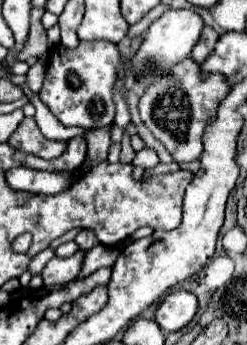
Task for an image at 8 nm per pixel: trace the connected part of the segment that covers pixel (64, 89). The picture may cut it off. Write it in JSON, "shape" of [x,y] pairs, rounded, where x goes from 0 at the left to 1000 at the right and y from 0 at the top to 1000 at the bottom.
{"shape":[[[441,116],[320,122],[312,139],[263,139],[247,128],[215,133],[190,157],[182,243],[158,278],[255,365],[328,365],[352,377],[449,365],[466,342],[457,255],[482,197],[482,139]]]}

